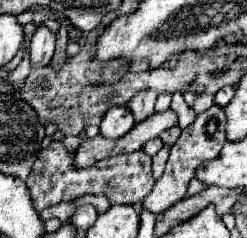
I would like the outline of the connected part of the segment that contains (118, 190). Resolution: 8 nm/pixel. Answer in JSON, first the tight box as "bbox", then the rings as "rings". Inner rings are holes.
{"bbox":[26,141,154,211],"rings":[[[52,141],[48,149],[42,149],[38,153],[38,159],[34,161],[34,167],[26,179],[28,191],[32,195],[32,203],[38,211],[56,205],[60,201],[70,201],[74,197],[80,197],[84,193],[94,193],[94,195],[106,195],[110,203],[128,203],[134,205],[142,201],[154,185],[152,177],[152,159],[144,151],[136,151],[130,155],[116,155],[106,159],[108,163],[102,163],[102,169],[74,169],[72,165],[72,153],[64,149],[60,141]]]}

